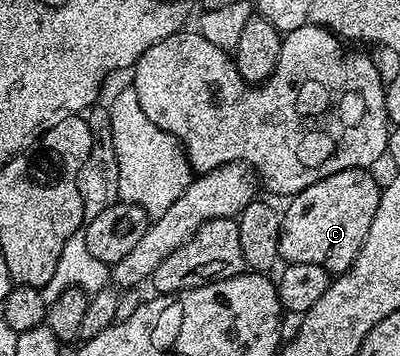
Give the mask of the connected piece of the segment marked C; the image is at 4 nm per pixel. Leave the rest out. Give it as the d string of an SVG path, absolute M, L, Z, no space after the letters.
M346 169L337 171L337 175L329 175L313 187L305 187L305 191L296 193L286 202L287 210L282 210L283 226L279 240L279 255L284 262L317 263L332 275L347 272L365 243L365 235L369 235L369 227L373 224L373 215L377 215L377 203L381 192L380 182L375 182L374 172L366 169Z

